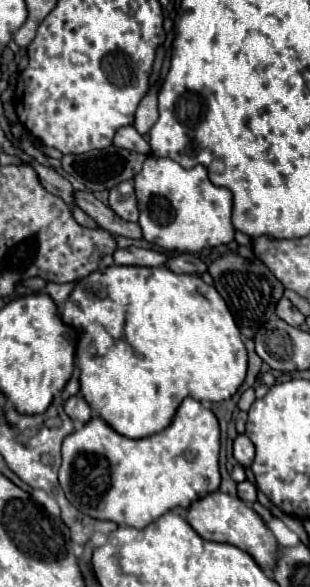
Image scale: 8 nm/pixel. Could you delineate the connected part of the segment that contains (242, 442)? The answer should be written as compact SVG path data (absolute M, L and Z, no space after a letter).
M240 434L236 440L234 440L234 458L240 466L244 468L250 468L252 466L252 460L254 460L254 444L250 442L248 436Z

